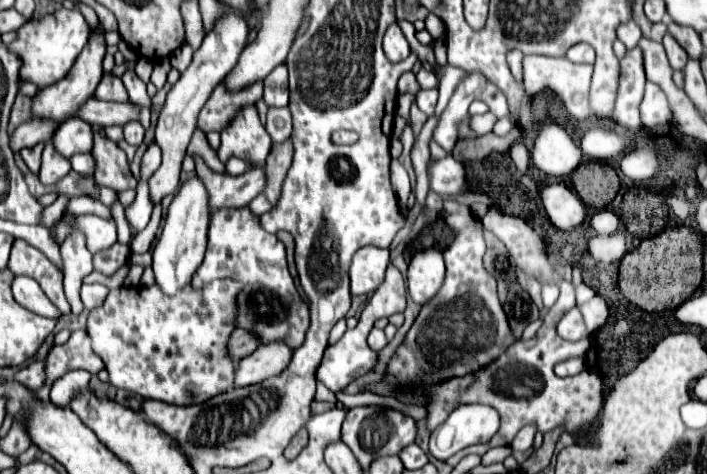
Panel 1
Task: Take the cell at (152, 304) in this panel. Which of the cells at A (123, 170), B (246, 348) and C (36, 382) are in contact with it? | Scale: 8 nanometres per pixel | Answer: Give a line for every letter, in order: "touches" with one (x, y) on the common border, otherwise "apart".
A: apart
B: touches (228, 346)
C: apart

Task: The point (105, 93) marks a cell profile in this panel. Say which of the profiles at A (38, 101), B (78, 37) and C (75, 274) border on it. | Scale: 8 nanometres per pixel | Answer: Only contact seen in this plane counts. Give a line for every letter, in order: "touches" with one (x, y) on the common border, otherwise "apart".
A: touches (98, 84)
B: apart
C: apart

